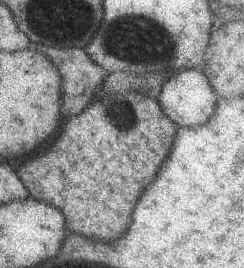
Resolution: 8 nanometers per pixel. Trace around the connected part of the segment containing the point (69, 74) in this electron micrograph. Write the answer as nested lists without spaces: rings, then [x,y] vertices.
[[[34,46],[44,54],[62,75],[62,117],[78,115],[100,89],[107,72],[96,65],[82,48],[52,49]]]

